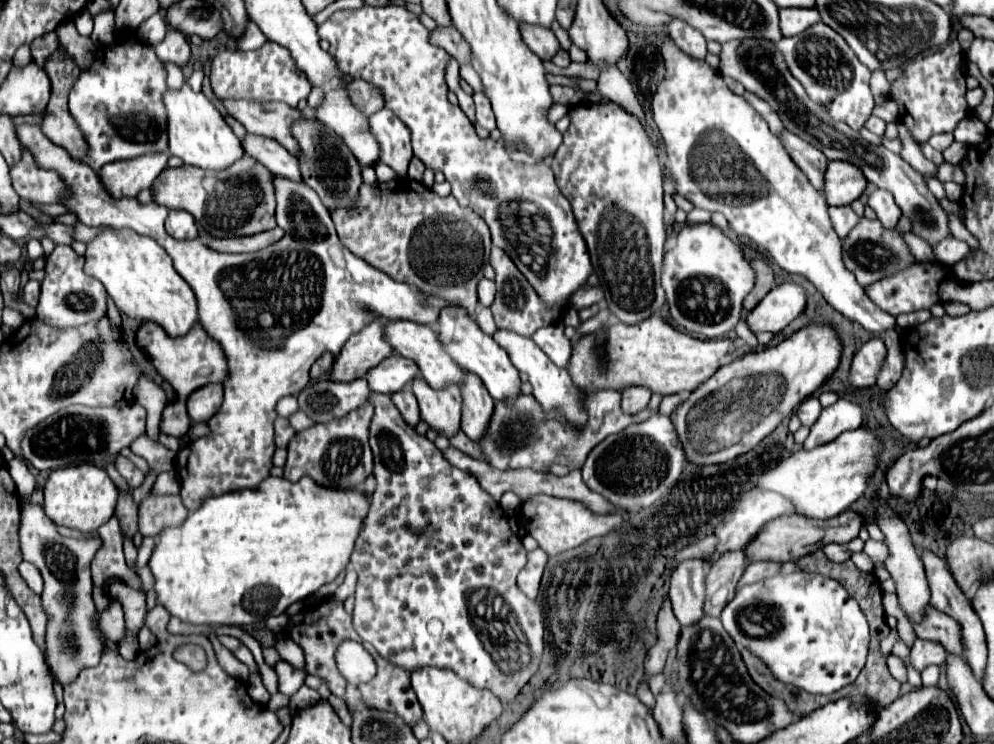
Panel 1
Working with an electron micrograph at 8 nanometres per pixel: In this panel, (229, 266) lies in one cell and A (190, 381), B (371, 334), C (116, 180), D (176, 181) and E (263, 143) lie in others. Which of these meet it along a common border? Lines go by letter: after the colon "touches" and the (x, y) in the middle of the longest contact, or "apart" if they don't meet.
A: touches (220, 348)
B: touches (354, 333)
C: touches (109, 192)
D: touches (275, 200)
E: touches (287, 178)

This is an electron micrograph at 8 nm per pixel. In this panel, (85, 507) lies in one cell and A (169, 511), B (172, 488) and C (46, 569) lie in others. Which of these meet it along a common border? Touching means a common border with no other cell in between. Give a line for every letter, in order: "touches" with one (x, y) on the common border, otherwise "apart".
A: apart
B: apart
C: touches (48, 516)

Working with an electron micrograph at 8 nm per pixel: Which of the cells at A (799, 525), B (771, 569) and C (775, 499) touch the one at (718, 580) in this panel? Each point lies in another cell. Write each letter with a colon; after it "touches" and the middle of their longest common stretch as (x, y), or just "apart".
A: touches (746, 555)
B: touches (741, 576)
C: touches (732, 550)

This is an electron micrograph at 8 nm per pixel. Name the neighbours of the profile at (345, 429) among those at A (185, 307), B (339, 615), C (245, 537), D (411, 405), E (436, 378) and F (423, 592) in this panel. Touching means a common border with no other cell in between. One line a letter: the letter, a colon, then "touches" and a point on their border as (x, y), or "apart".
A: apart
B: apart
C: touches (318, 483)
D: apart
E: apart
F: touches (369, 434)

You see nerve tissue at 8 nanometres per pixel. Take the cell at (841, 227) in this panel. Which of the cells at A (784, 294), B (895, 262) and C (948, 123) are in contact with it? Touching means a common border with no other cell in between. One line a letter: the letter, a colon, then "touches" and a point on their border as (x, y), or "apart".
A: apart
B: touches (852, 229)
C: apart

